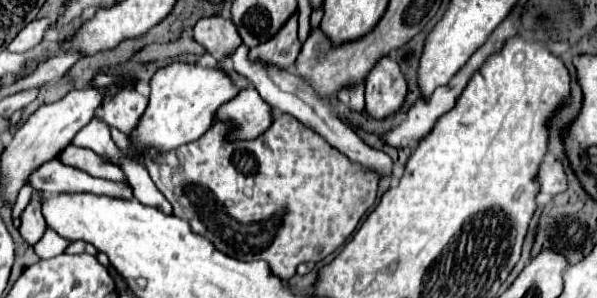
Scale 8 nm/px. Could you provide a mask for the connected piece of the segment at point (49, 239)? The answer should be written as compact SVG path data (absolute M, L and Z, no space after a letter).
M47 228L45 234L43 234L43 240L39 240L35 244L35 252L37 252L39 258L51 258L51 256L61 254L67 248L67 244L69 244L67 240L63 240L51 228Z

